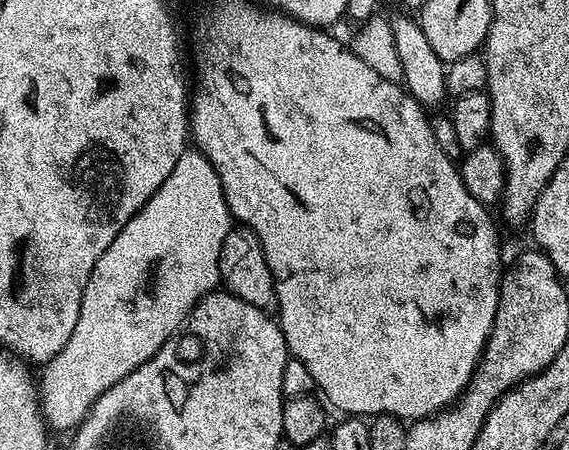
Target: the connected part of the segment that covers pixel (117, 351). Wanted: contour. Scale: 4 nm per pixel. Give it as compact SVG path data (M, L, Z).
M184 149L181 160L177 160L177 164L173 164L173 172L169 172L169 176L165 176L165 184L161 184L161 188L157 188L155 195L131 217L129 224L125 224L125 228L121 228L121 232L117 232L117 240L113 240L113 244L109 244L109 248L105 248L105 252L101 252L101 260L97 260L97 264L89 276L89 284L85 284L85 292L81 296L81 312L77 312L77 324L73 327L73 336L69 336L69 344L65 344L65 348L61 348L61 352L57 352L57 356L53 356L53 360L49 360L42 367L43 379L40 377L37 382L39 409L43 412L44 422L52 431L67 430L66 432L74 432L86 420L92 404L106 390L113 388L113 384L125 380L125 376L129 376L129 372L141 368L141 364L145 364L151 359L174 334L182 331L183 323L191 315L192 308L206 294L212 293L220 285L219 257L221 256L225 236L231 229L233 229L231 209L227 206L227 201L223 195L223 185L213 168L213 164L209 164L209 160L200 150Z

